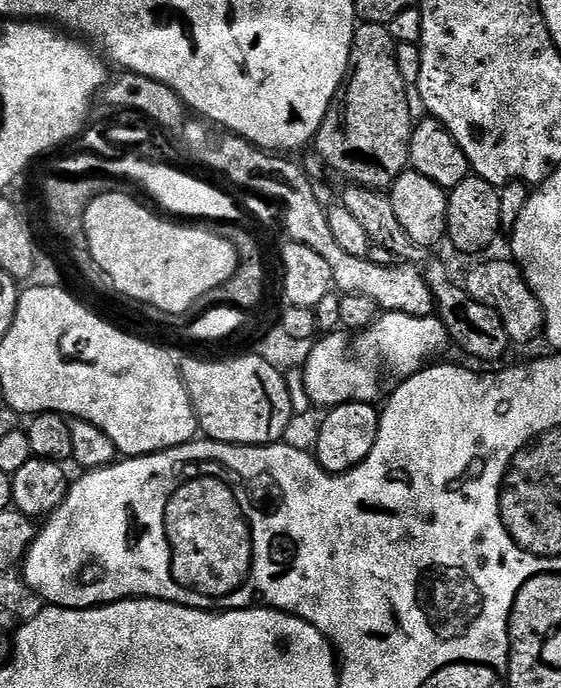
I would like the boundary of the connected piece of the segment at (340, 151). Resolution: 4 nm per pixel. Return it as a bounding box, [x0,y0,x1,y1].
[314,22,414,190]

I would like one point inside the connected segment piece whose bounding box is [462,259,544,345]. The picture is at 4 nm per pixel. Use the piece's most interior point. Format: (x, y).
(500, 283)

